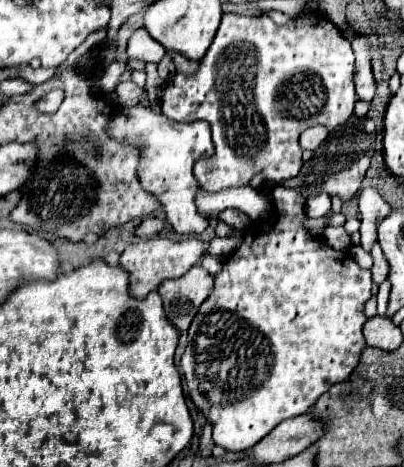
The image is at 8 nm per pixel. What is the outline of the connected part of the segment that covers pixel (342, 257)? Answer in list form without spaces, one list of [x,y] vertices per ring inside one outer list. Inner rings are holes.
[[[278,185],[272,195],[272,205],[274,211],[266,221],[258,221],[252,223],[250,229],[244,233],[240,247],[224,261],[222,271],[214,277],[214,291],[212,295],[202,303],[202,307],[198,309],[190,329],[188,329],[188,347],[182,355],[182,373],[186,377],[186,385],[190,391],[190,397],[194,401],[194,405],[206,415],[206,419],[214,425],[214,443],[224,447],[226,451],[248,451],[250,447],[254,447],[260,439],[264,439],[278,423],[302,415],[306,413],[320,395],[324,395],[332,385],[346,381],[350,377],[350,373],[354,371],[354,367],[360,361],[362,349],[366,347],[362,329],[366,323],[366,315],[364,315],[364,305],[370,299],[370,289],[372,289],[372,279],[370,279],[370,271],[362,269],[348,251],[336,251],[330,245],[326,245],[324,237],[320,235],[312,235],[306,231],[306,213],[304,213],[304,195],[298,193],[296,189],[286,189],[282,185]]]

